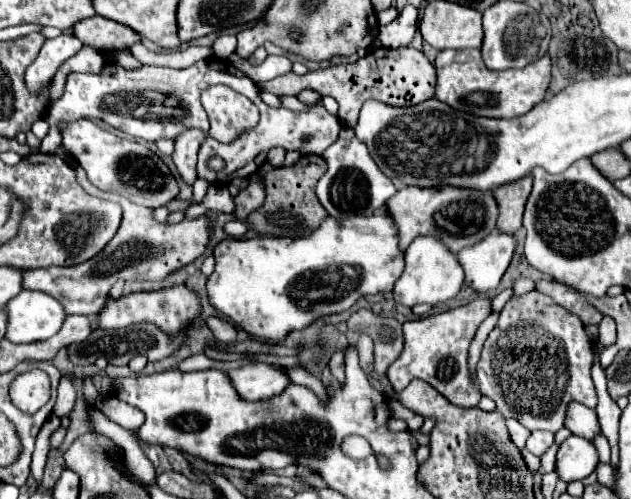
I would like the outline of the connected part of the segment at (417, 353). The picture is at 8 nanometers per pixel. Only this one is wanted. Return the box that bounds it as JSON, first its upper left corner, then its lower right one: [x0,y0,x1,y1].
[387,298,491,408]

